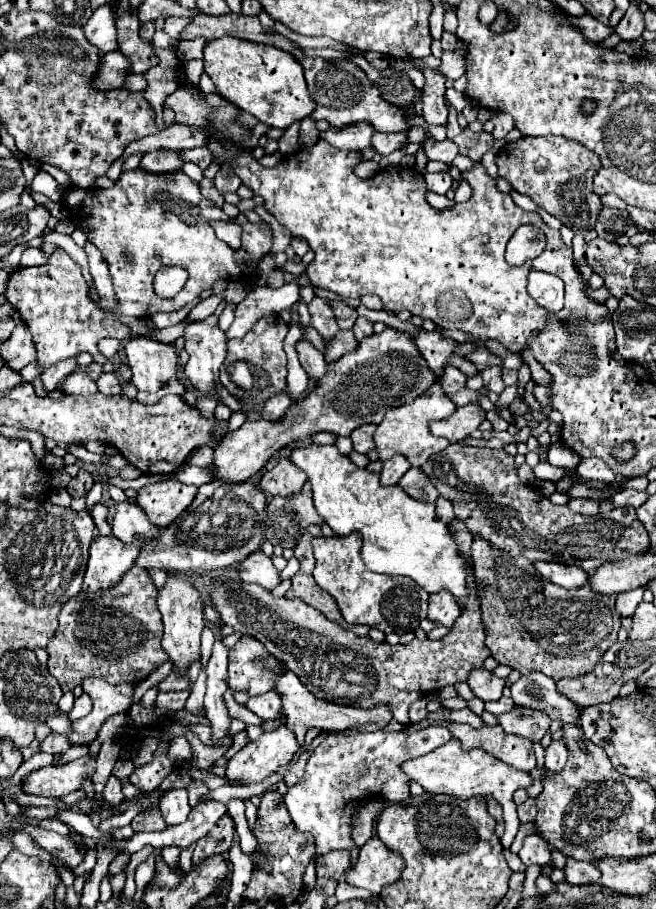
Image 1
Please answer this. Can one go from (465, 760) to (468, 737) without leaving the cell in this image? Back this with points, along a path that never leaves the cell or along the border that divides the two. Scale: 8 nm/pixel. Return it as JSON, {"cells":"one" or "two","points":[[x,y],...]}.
{"cells":"two","points":[[452,738],[459,741],[460,746],[465,751],[470,751],[474,748],[483,749],[483,751],[500,759],[503,763],[519,769]]}

